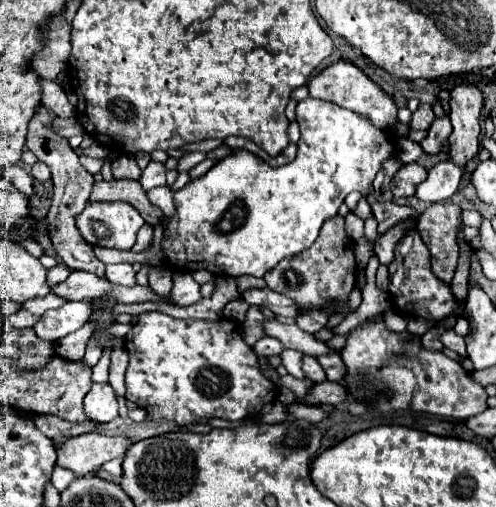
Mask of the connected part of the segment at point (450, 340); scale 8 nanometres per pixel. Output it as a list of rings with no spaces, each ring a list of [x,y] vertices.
[[[446,330],[446,332],[442,334],[442,342],[444,342],[446,348],[454,350],[456,354],[466,356],[466,344],[464,344],[464,338],[458,336],[454,330]]]

